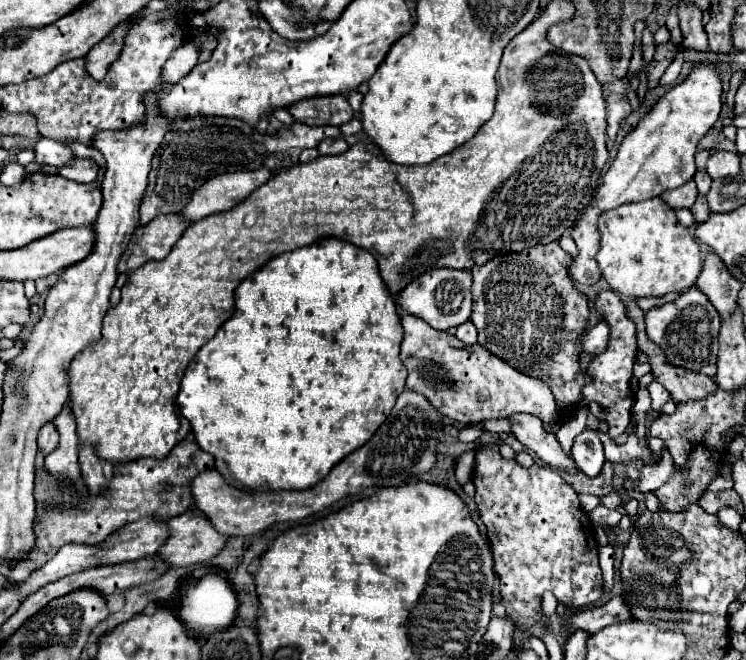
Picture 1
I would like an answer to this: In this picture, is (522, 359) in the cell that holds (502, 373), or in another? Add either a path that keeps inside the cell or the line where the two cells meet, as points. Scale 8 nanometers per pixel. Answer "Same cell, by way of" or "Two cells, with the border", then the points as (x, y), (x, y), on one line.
Two cells, with the border (488, 350), (504, 360), (504, 362), (510, 364), (510, 366), (516, 368), (516, 370), (541, 380)

